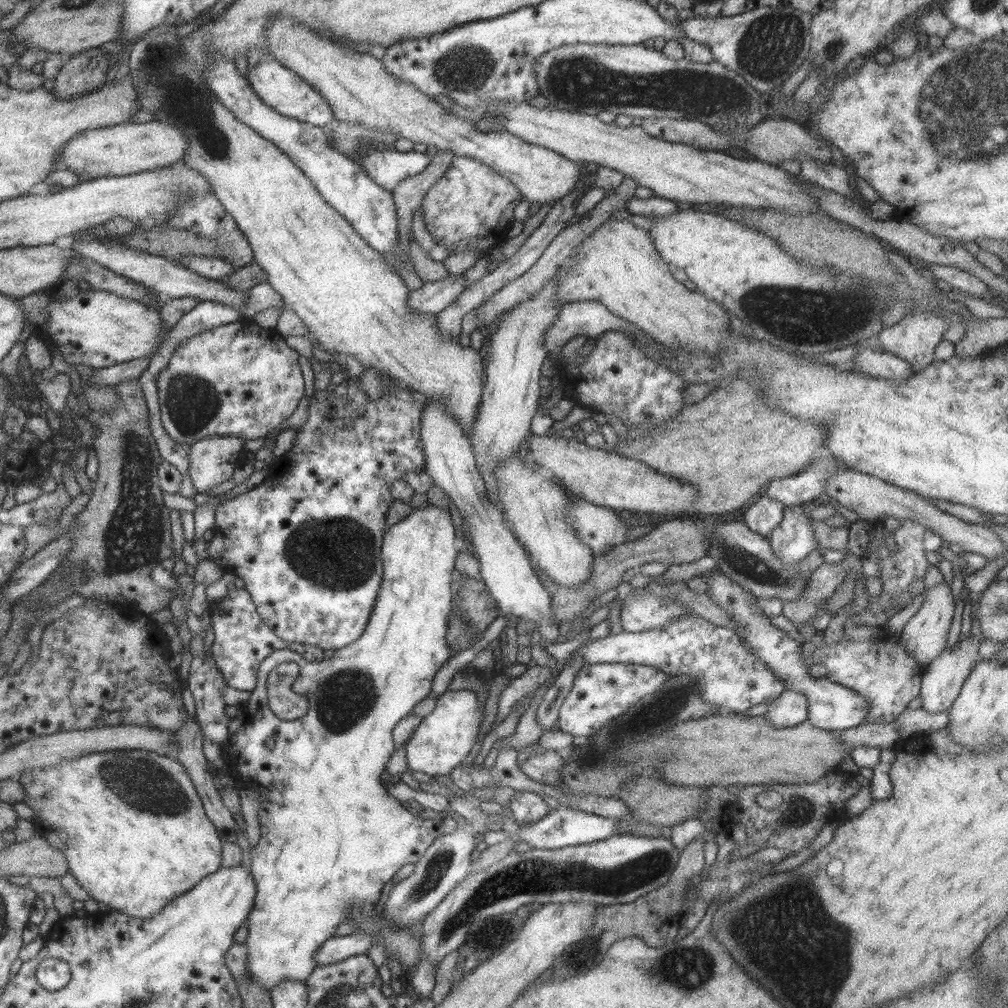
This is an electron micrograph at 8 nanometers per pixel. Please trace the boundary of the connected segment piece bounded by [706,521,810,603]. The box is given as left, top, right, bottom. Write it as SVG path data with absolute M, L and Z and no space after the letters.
M719 522L714 526L714 532L709 534L713 542L710 544L707 555L716 561L717 569L719 569L725 576L729 576L730 580L737 582L741 588L745 588L751 595L757 600L764 600L766 598L778 598L782 603L791 602L795 598L801 596L803 588L807 586L807 580L809 580L809 571L799 572L795 570L797 564L784 564L772 551L767 536L761 536L751 530L748 530L746 526L743 526L741 522Z

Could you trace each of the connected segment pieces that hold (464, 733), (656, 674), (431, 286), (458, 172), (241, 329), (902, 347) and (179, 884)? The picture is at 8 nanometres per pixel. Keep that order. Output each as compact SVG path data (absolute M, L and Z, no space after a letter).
M466 689L446 690L435 699L435 707L421 718L405 744L405 757L410 772L421 772L431 777L445 776L461 765L477 740L483 711L486 711L485 701L480 704L476 694Z
M605 662L581 666L575 674L569 694L559 707L557 724L559 730L574 737L591 736L607 721L625 713L637 700L653 694L665 683L667 675L654 666L629 664L625 662Z
M463 273L459 275L449 275L426 282L421 289L413 290L407 294L407 307L415 315L435 315L442 312L445 306L449 306L455 298L458 298L461 291L466 288Z
M453 156L449 168L444 171L443 176L427 189L419 209L423 213L425 230L431 233L434 242L441 243L449 249L449 254L460 253L471 250L476 253L473 265L483 256L490 253L496 244L507 237L510 223L514 220L513 209L522 200L519 190L513 186L505 177L493 171L487 165L469 157Z
M252 319L223 324L216 330L209 328L187 338L173 351L157 378L156 392L163 430L169 438L183 445L192 445L209 435L264 438L277 424L291 416L304 391L297 352L285 344L284 336L274 328L261 328Z
M913 313L901 316L892 326L877 334L881 350L905 359L914 372L923 370L933 358L935 346L942 340L947 321L933 313Z
M109 750L105 752L91 752L91 754L83 754L73 758L73 760L63 760L59 765L46 767L45 769L26 769L19 772L14 778L17 783L21 783L21 787L25 789L25 798L21 802L27 804L32 809L34 816L29 822L32 824L35 832L45 837L45 841L59 849L65 855L67 861L68 872L78 882L78 886L88 893L95 901L102 902L111 907L112 910L120 913L135 916L135 918L149 918L157 912L161 912L161 908L165 904L169 904L173 898L185 894L191 890L197 881L204 876L213 874L221 867L222 844L215 827L205 815L202 807L201 799L189 778L189 774L182 768L176 760L166 756L161 756L147 750Z

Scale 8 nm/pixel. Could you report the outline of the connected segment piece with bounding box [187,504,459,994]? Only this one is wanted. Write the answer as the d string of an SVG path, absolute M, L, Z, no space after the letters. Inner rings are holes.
M427 504L426 507L419 507L415 508L412 510L412 512L407 516L404 517L401 521L398 521L397 524L394 526L391 526L386 532L384 532L382 536L382 543L381 543L381 549L380 549L380 558L382 561L382 568L383 568L383 576L381 579L381 584L379 585L379 591L377 591L377 598L375 599L375 604L373 605L373 610L371 611L370 616L368 617L367 620L367 625L365 626L365 629L363 630L363 633L357 640L354 640L353 642L343 646L343 648L337 649L333 651L333 654L331 658L327 658L327 660L320 660L317 661L316 663L312 663L307 661L305 658L303 658L300 654L297 654L294 650L291 649L277 649L274 650L269 656L266 656L262 661L261 664L259 665L259 672L257 671L257 686L261 686L261 688L265 688L265 680L267 684L267 677L271 669L274 669L275 667L278 666L278 664L281 664L282 662L295 662L296 665L299 665L299 676L296 676L295 682L291 684L291 690L299 695L305 695L307 697L307 701L309 701L309 706L307 706L307 712L301 717L301 718L296 718L293 720L281 720L280 718L275 718L275 715L269 710L259 710L257 714L246 714L249 716L249 720L243 724L243 720L237 720L237 716L235 717L228 717L223 713L223 697L221 697L221 690L223 690L223 677L222 674L218 671L218 668L215 666L213 658L208 660L204 659L205 655L203 654L202 657L191 657L191 662L190 662L190 669L189 669L189 674L187 678L187 688L190 690L192 694L192 698L194 700L194 706L195 706L195 718L197 719L197 722L200 726L200 729L203 733L203 736L207 738L207 740L211 740L211 742L215 742L219 744L220 750L224 754L225 758L225 769L229 770L229 772L235 772L237 774L237 782L239 782L238 786L235 786L235 788L239 789L240 787L243 788L249 788L255 790L257 794L259 795L259 807L257 808L257 820L258 820L258 825L259 825L259 830L260 830L260 837L257 842L256 846L253 846L249 849L249 860L251 861L249 864L249 872L251 874L251 877L253 877L253 881L255 881L255 896L253 898L253 908L251 908L251 911L249 911L248 917L246 918L247 920L247 938L245 939L245 946L247 946L247 957L245 957L245 965L246 965L246 976L248 977L249 981L252 981L253 983L256 983L257 985L261 986L261 989L269 994L272 992L272 989L276 988L277 984L280 984L281 982L297 982L297 983L305 983L305 980L313 973L313 968L316 968L316 962L313 961L313 954L317 952L317 948L327 940L327 938L331 938L333 936L333 930L335 930L335 926L339 924L344 919L344 916L347 916L347 910L351 908L351 906L355 906L355 904L376 904L377 900L379 900L379 893L381 892L381 888L383 888L383 884L385 882L389 882L391 880L391 877L403 864L411 864L411 863L416 863L417 860L419 860L419 857L423 855L423 852L425 852L425 849L432 843L432 840L441 833L441 823L442 823L442 816L440 815L433 815L433 814L428 814L428 813L421 813L419 811L414 811L410 809L406 804L399 802L397 799L395 799L391 794L387 793L385 785L381 783L381 773L385 771L385 763L387 760L389 760L389 756L391 756L391 752L394 750L394 742L392 740L392 730L395 724L399 722L405 715L409 714L411 710L413 710L413 707L420 701L423 700L428 695L432 695L431 691L431 680L433 680L433 676L435 676L435 672L439 670L439 666L443 664L443 662L446 662L451 654L449 652L449 648L445 646L446 640L445 640L445 634L446 634L446 625L448 624L448 616L449 612L451 611L451 590L452 587L450 584L450 581L453 579L452 578L452 573L453 573L453 566L454 566L454 561L457 555L457 552L459 551L458 549L458 544L457 544L457 539L455 538L455 532L453 529L453 524L450 518L449 512L445 512L445 510L442 510L441 507L437 507L431 504ZM269 736L273 736L274 738L274 744L273 744L273 749L265 748L265 745L263 745L263 742L265 742L265 738L269 738Z

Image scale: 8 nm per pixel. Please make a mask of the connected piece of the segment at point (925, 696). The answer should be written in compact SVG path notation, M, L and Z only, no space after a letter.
M970 636L965 637L961 642L957 642L952 650L943 649L929 665L925 672L921 675L919 696L921 705L925 711L929 713L939 713L948 710L952 702L957 698L957 694L967 678L967 674L971 672L971 668L981 661L981 656L977 653L979 640L973 639Z

